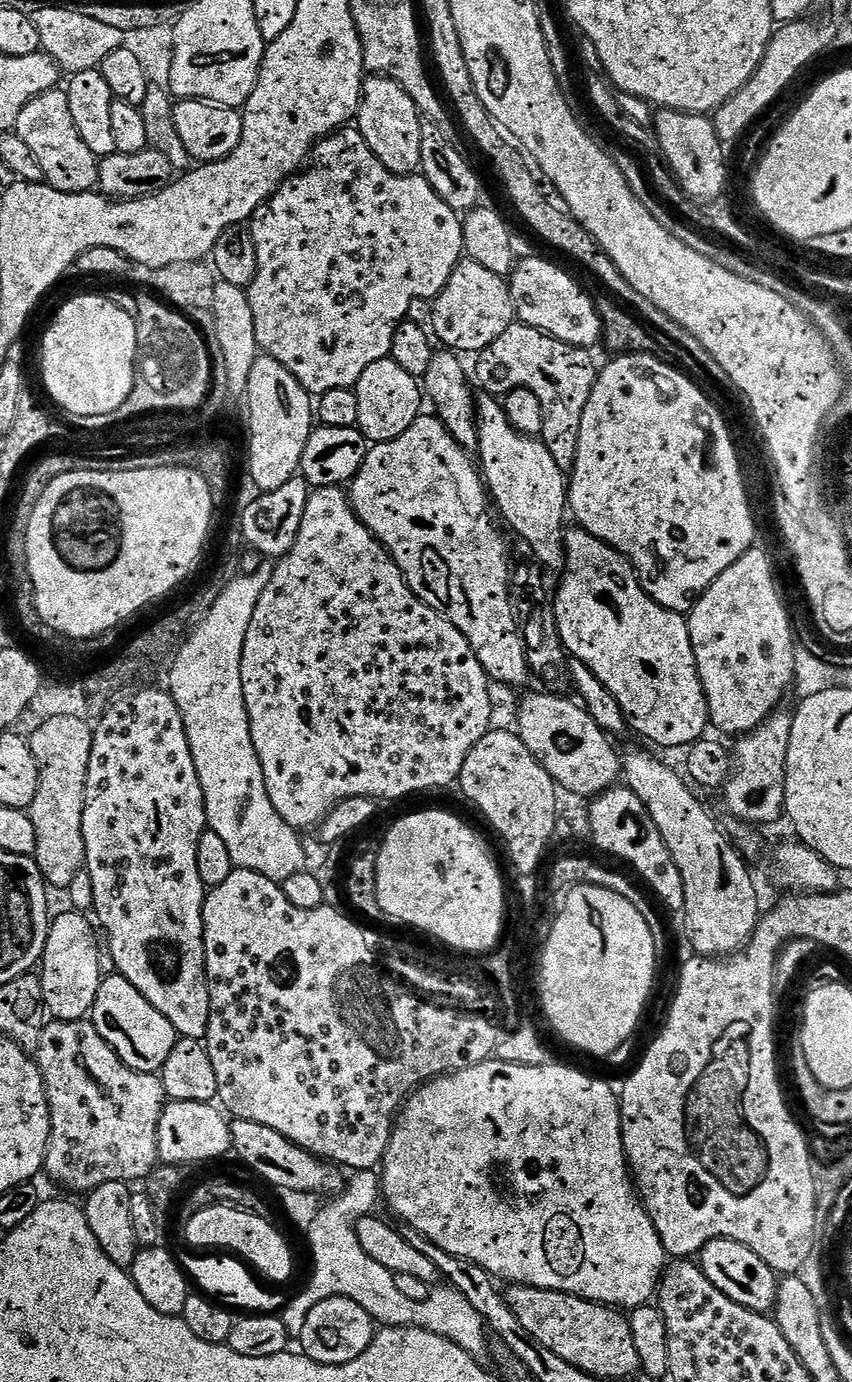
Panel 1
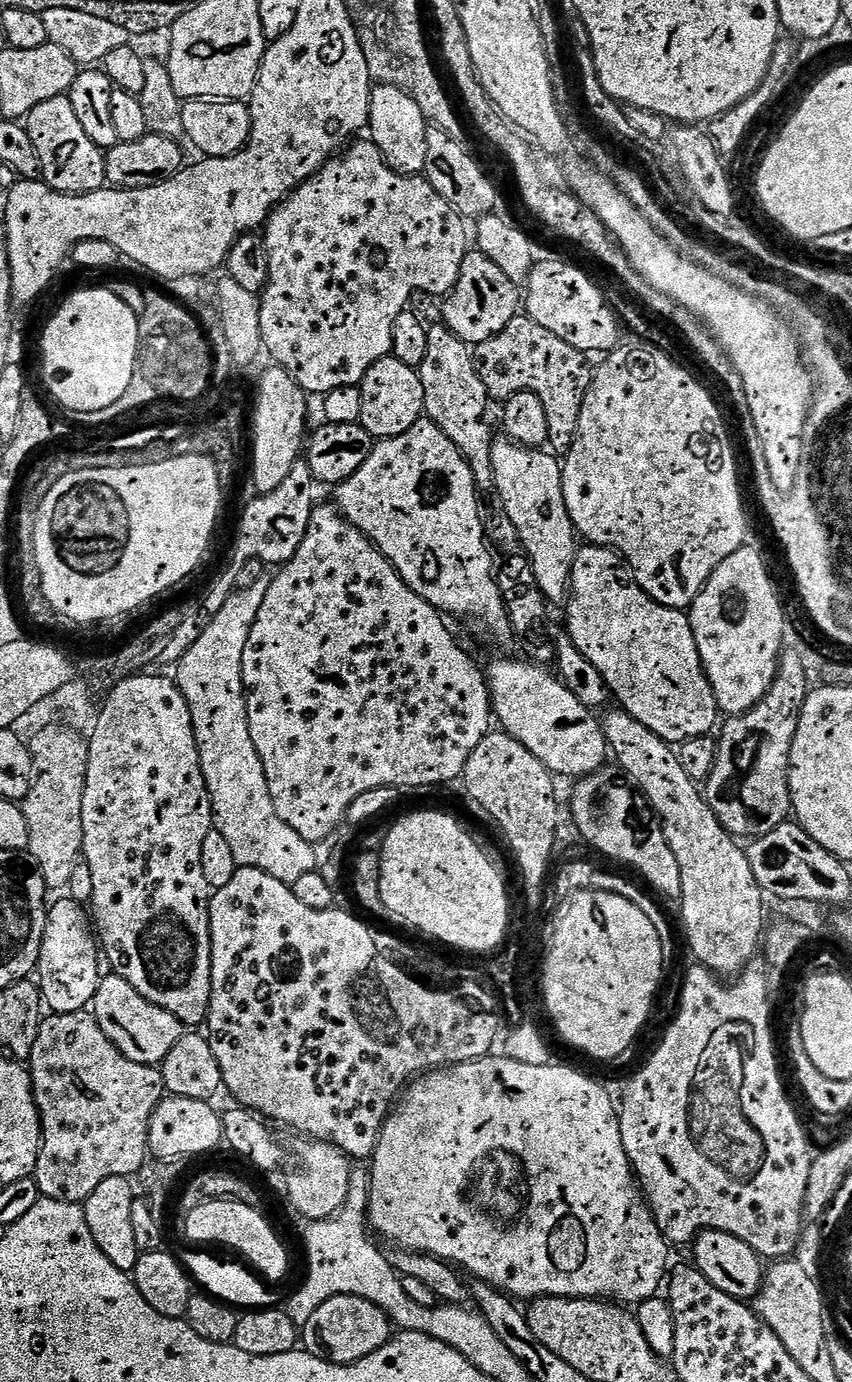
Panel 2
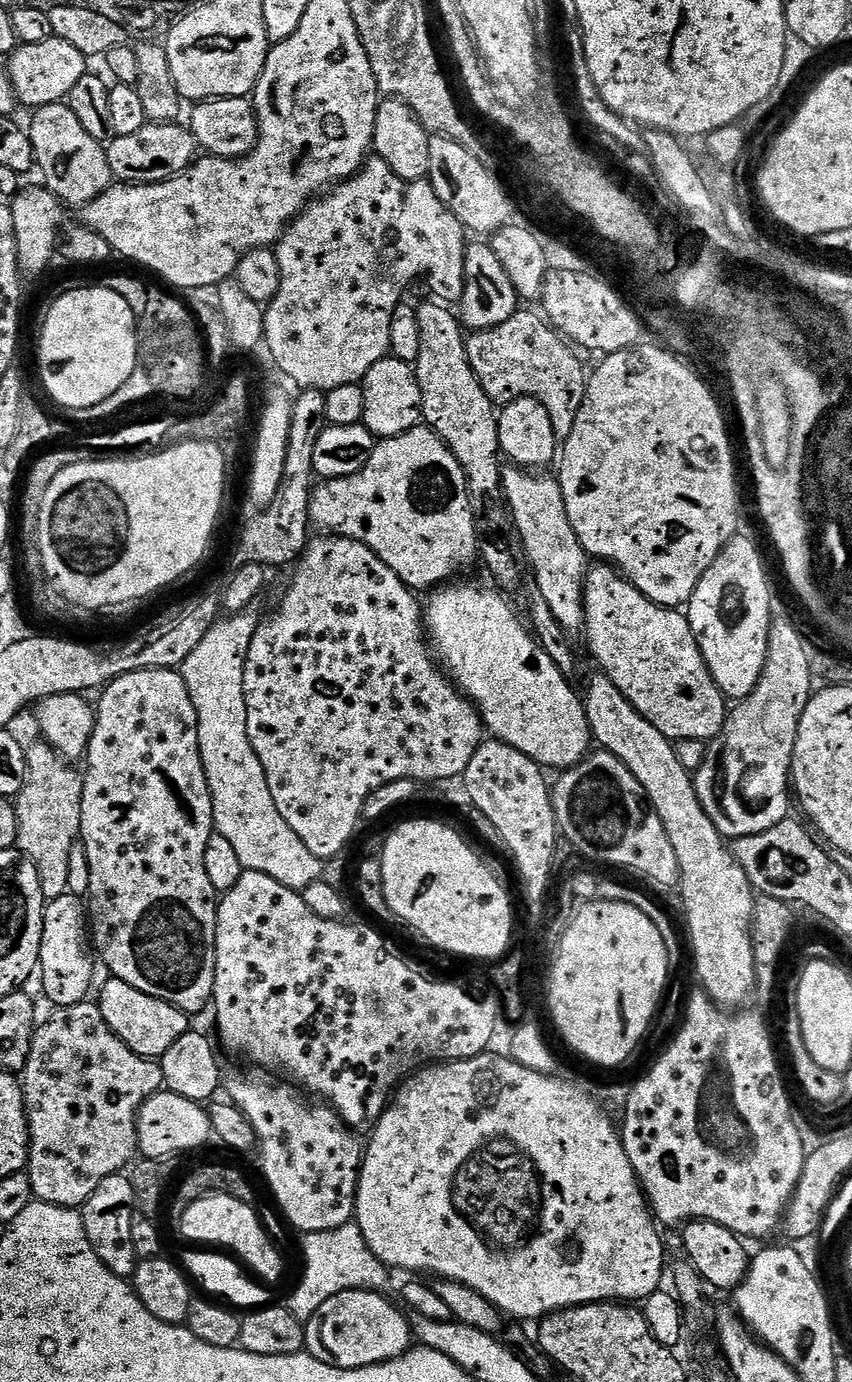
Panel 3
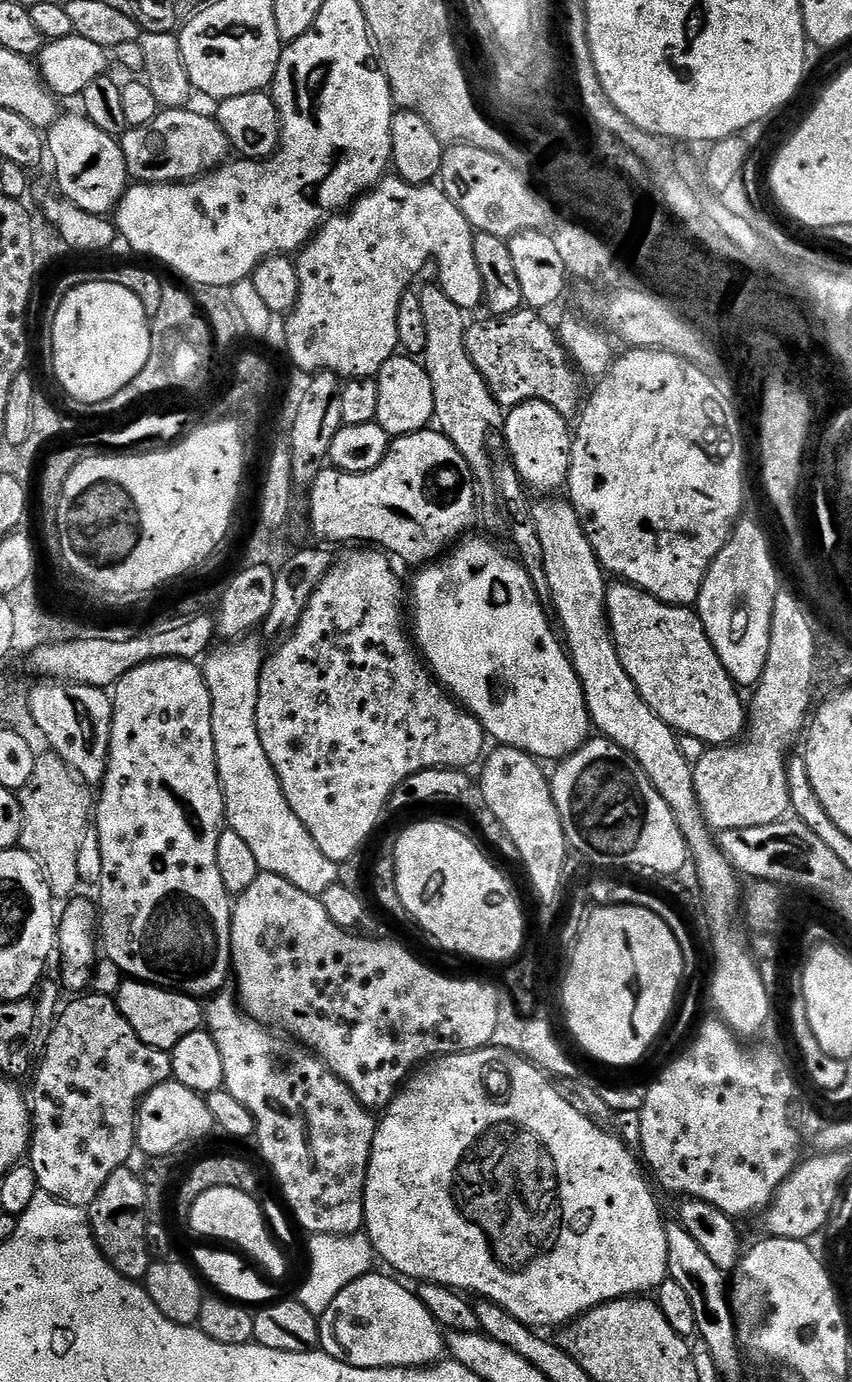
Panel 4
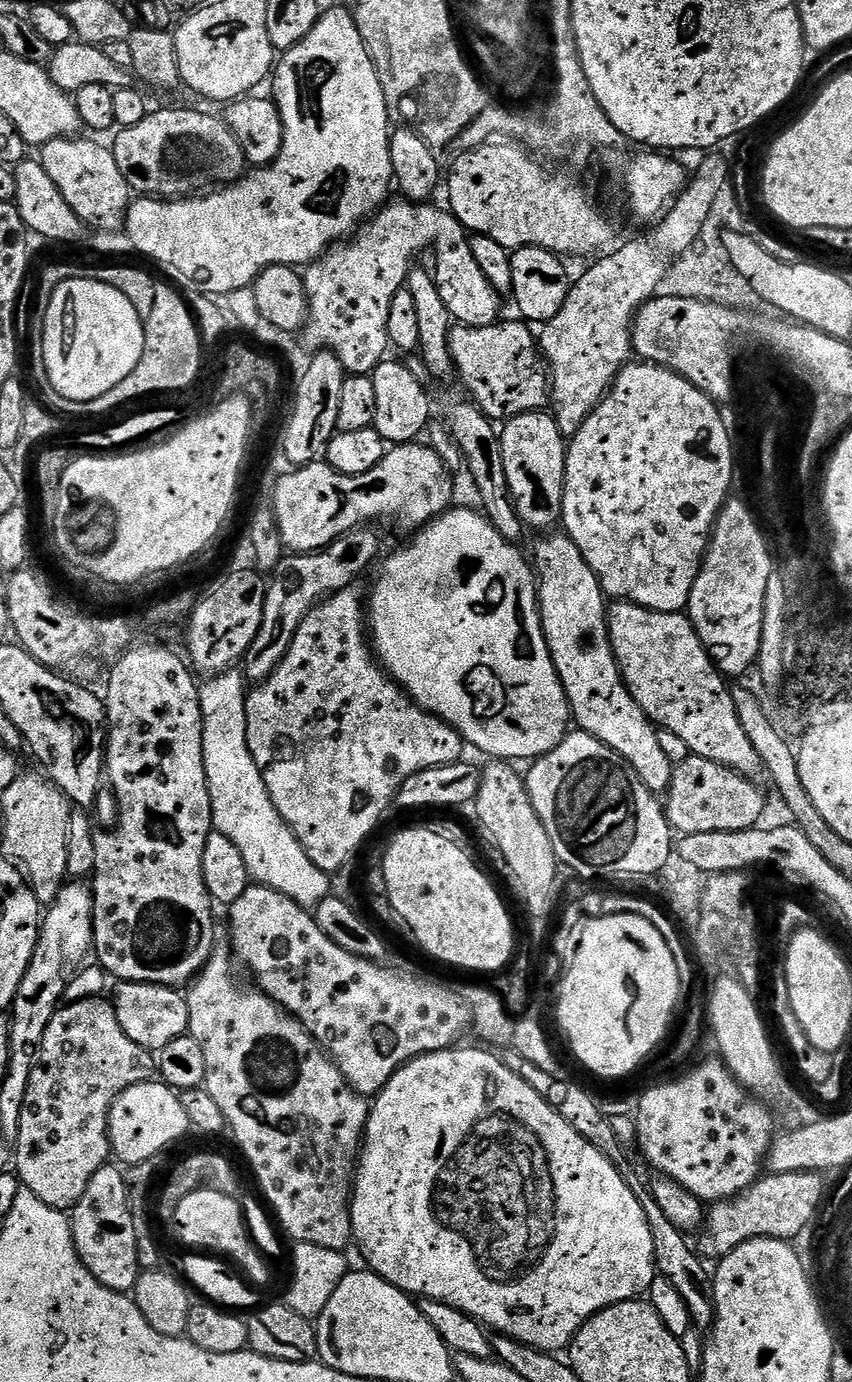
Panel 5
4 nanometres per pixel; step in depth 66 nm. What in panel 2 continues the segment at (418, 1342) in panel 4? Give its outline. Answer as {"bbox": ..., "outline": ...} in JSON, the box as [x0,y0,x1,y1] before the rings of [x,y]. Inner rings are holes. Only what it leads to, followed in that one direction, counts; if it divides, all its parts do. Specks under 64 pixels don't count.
{"bbox":[302,1296,394,1364],"outline":[[[339,1296],[322,1302],[318,1310],[302,1325],[302,1344],[313,1356],[323,1356],[333,1364],[353,1364],[388,1344],[394,1325],[388,1313],[366,1298]]]}

